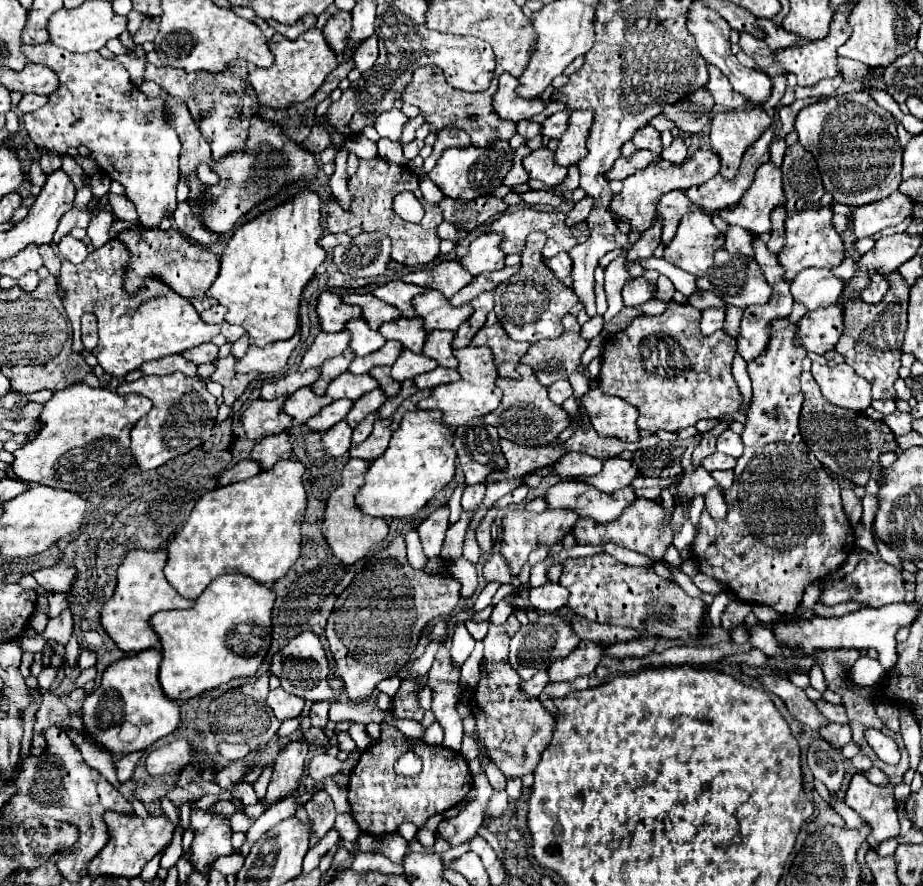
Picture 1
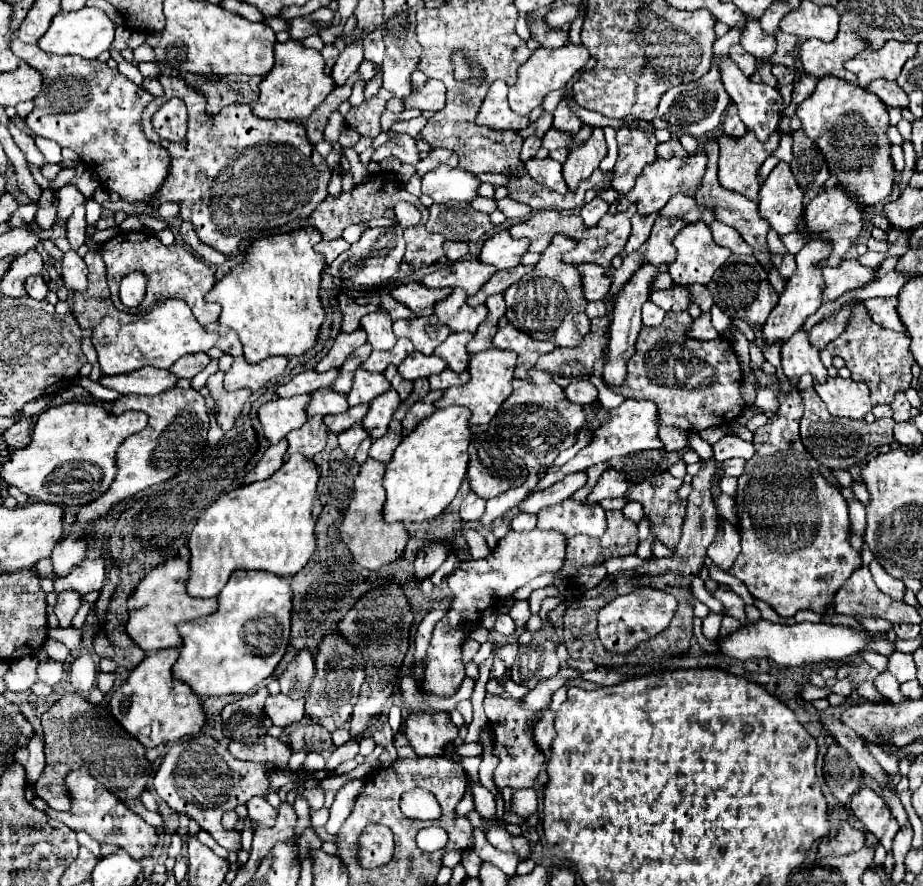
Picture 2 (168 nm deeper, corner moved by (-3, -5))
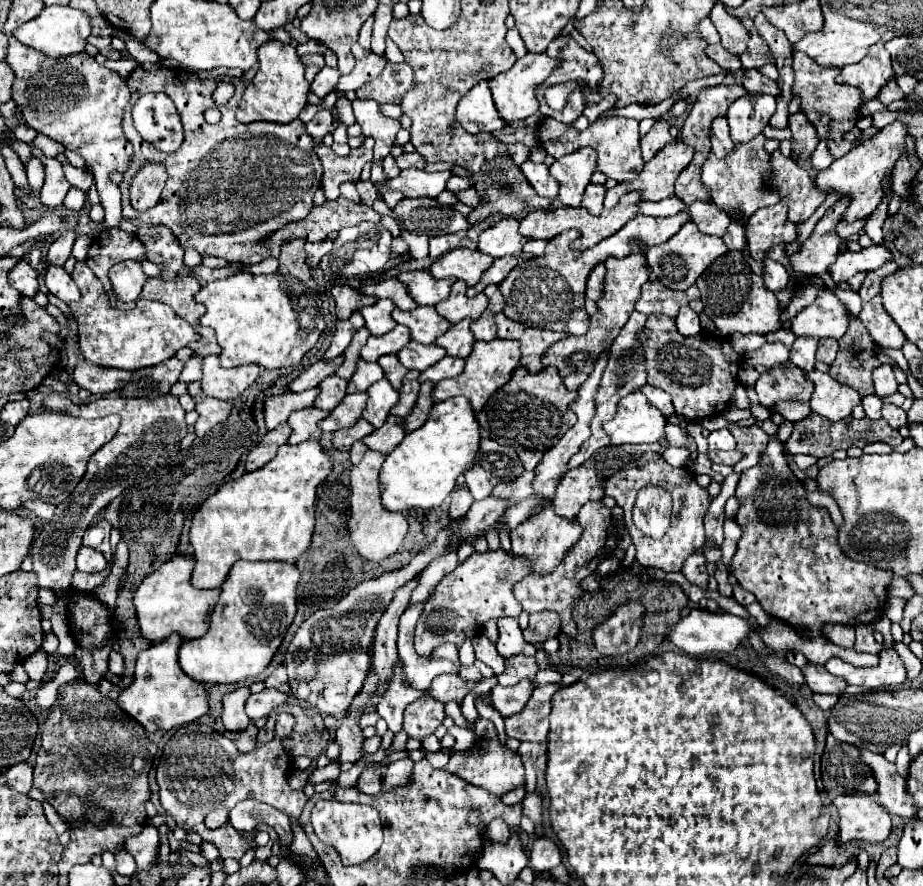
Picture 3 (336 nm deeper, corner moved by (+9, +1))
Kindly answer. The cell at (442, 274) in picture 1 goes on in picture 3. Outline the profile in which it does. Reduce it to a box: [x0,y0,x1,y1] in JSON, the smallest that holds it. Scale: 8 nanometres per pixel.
[430,247,494,287]

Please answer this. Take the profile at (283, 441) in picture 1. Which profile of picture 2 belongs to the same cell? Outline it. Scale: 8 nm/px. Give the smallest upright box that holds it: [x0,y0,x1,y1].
[284,415,326,461]

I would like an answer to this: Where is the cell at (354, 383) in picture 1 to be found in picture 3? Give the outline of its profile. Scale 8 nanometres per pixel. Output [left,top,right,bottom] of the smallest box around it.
[348,359,384,393]

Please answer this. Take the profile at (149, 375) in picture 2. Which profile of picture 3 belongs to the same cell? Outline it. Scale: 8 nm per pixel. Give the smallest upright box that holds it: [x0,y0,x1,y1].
[72,361,128,395]

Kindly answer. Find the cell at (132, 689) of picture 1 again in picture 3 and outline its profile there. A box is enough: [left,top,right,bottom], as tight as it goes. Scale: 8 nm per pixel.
[118,635,208,733]

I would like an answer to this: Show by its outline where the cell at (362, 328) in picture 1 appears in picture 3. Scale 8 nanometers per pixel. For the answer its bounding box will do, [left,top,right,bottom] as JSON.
[362,299,396,335]

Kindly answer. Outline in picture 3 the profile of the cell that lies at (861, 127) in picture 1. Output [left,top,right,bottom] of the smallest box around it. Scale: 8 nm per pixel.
[792,51,860,141]

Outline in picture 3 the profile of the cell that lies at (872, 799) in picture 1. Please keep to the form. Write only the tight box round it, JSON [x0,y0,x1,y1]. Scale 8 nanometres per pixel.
[834,795,892,843]

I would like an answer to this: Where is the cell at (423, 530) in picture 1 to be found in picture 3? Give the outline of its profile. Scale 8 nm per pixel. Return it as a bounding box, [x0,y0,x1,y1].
[372,577,418,689]

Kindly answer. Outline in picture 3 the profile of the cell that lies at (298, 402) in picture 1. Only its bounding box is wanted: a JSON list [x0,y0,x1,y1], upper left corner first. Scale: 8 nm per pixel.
[316,375,348,411]

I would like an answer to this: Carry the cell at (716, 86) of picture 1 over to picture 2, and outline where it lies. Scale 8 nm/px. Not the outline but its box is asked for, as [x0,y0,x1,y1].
[722,103,746,137]

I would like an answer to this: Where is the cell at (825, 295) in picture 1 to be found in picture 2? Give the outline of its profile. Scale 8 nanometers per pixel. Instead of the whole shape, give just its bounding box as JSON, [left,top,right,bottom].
[822,259,872,303]

